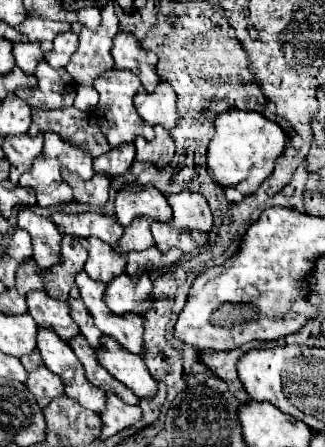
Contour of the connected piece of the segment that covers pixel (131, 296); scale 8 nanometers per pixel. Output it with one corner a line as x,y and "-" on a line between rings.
126,273
118,275
106,287
106,305
112,313
138,313
144,315
154,305
152,281
148,273
132,279

